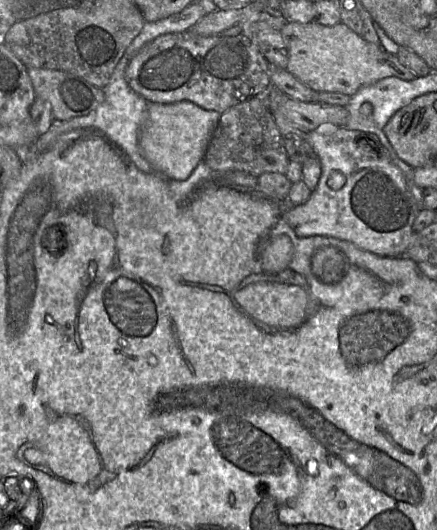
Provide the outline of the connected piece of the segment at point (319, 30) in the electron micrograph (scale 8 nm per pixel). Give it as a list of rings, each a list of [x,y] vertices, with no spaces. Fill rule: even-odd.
[[[315,21],[305,24],[287,22],[280,32],[288,50],[287,70],[317,92],[352,96],[360,88],[387,77],[407,81],[417,77],[396,55],[385,51],[380,44],[364,40],[342,22],[334,26],[324,26]]]

